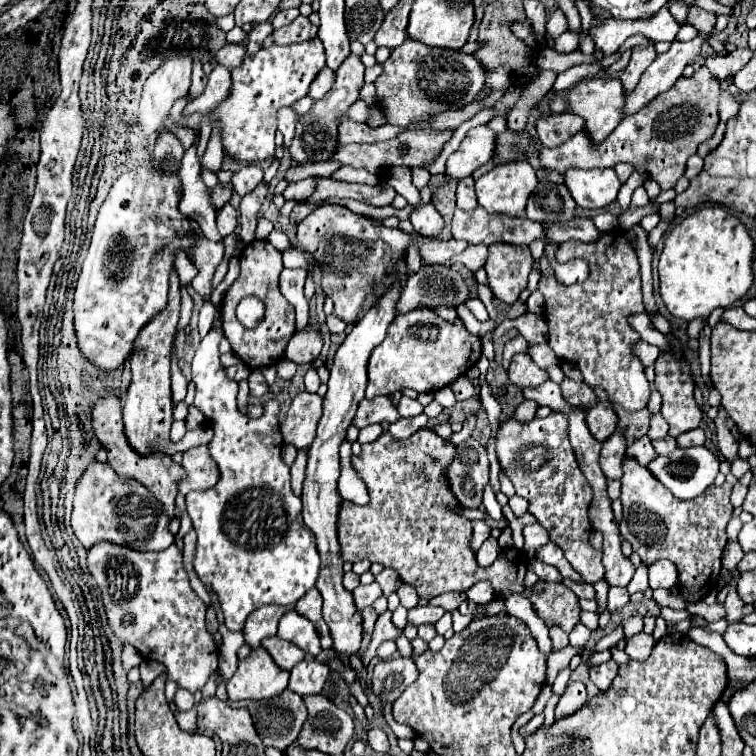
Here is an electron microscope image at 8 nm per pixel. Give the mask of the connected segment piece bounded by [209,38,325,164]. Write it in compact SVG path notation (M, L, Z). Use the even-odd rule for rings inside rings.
M319 38L289 46L271 44L253 56L245 56L241 66L231 70L231 94L209 112L211 124L221 128L223 152L247 164L273 158L277 110L303 98L309 90L309 84L323 66L325 52Z

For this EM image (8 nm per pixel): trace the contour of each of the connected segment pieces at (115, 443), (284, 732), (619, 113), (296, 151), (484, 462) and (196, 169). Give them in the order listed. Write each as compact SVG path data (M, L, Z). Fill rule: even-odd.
M105 398L105 400L101 400L93 408L93 428L95 428L95 434L97 434L99 442L107 448L109 464L113 466L113 470L119 476L135 478L137 482L147 486L155 494L155 498L165 506L165 510L169 512L169 518L173 518L175 496L179 492L177 488L179 488L179 478L183 478L183 468L179 464L175 464L165 454L151 454L151 456L135 454L135 450L127 444L127 438L123 434L123 420L121 420L121 404L119 402L121 402L119 398Z
M283 690L279 696L263 702L243 700L241 706L249 708L255 730L261 736L263 744L277 750L285 750L291 742L295 742L301 726L307 720L307 708L303 698L291 690ZM261 706L267 706L269 710L259 712Z
M613 78L583 80L571 88L567 100L569 100L571 112L575 112L577 116L581 116L585 120L583 130L587 130L587 134L591 134L593 142L603 142L603 138L607 138L607 134L611 134L611 130L615 130L615 126L623 120L625 90L623 90L621 80L613 80Z
M351 54L351 58L347 58L341 64L341 68L337 70L337 74L335 74L337 78L335 78L333 88L321 100L317 100L305 116L299 116L297 132L295 132L295 138L293 138L291 146L289 146L293 162L297 162L297 164L313 164L313 162L331 160L331 154L335 152L335 146L339 146L339 142L337 142L339 120L347 116L347 108L359 98L359 92L363 88L363 72L365 72L363 62L359 60L359 56Z
M475 438L455 448L455 458L447 468L447 482L451 482L451 492L461 506L481 506L483 488L489 482L489 460L485 448Z
M195 141L189 150L186 150L181 160L181 182L183 182L183 196L179 203L179 210L187 218L195 220L201 228L201 232L214 242L220 242L223 237L217 232L215 216L217 208L211 202L209 190L203 184L201 178L201 164L197 157L197 146Z

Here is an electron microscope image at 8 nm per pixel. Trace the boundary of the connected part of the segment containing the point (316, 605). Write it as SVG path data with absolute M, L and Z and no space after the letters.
M317 588L309 590L309 592L299 600L297 606L295 606L295 610L297 610L297 614L301 614L301 616L305 616L307 620L313 622L313 626L315 626L317 632L319 632L321 646L331 646L331 644L333 644L333 642L331 642L331 636L329 636L329 628L327 628L325 620L321 618L321 594L319 594Z

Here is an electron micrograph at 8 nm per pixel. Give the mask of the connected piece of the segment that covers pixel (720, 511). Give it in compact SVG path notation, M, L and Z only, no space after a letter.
M627 458L623 462L623 478L621 478L621 504L623 504L623 518L619 522L619 534L623 540L627 540L633 546L633 552L639 554L641 562L647 566L649 562L667 558L679 568L679 592L687 602L703 600L709 590L713 588L713 582L719 580L721 572L721 552L727 544L727 522L733 514L733 506L729 502L731 486L725 482L719 486L709 486L703 494L699 494L695 500L679 500L675 498L645 466L637 464L633 458Z

